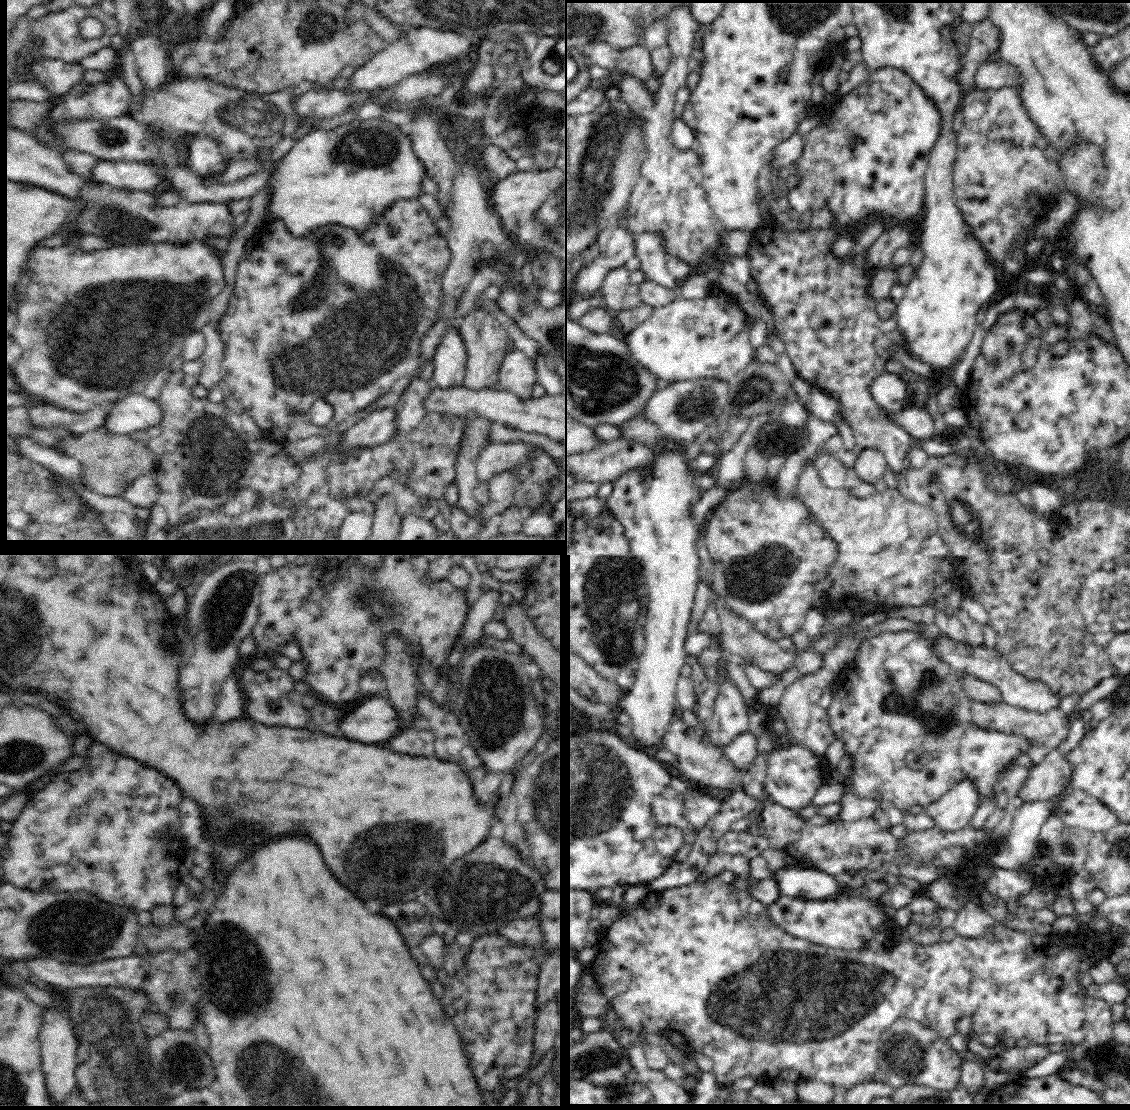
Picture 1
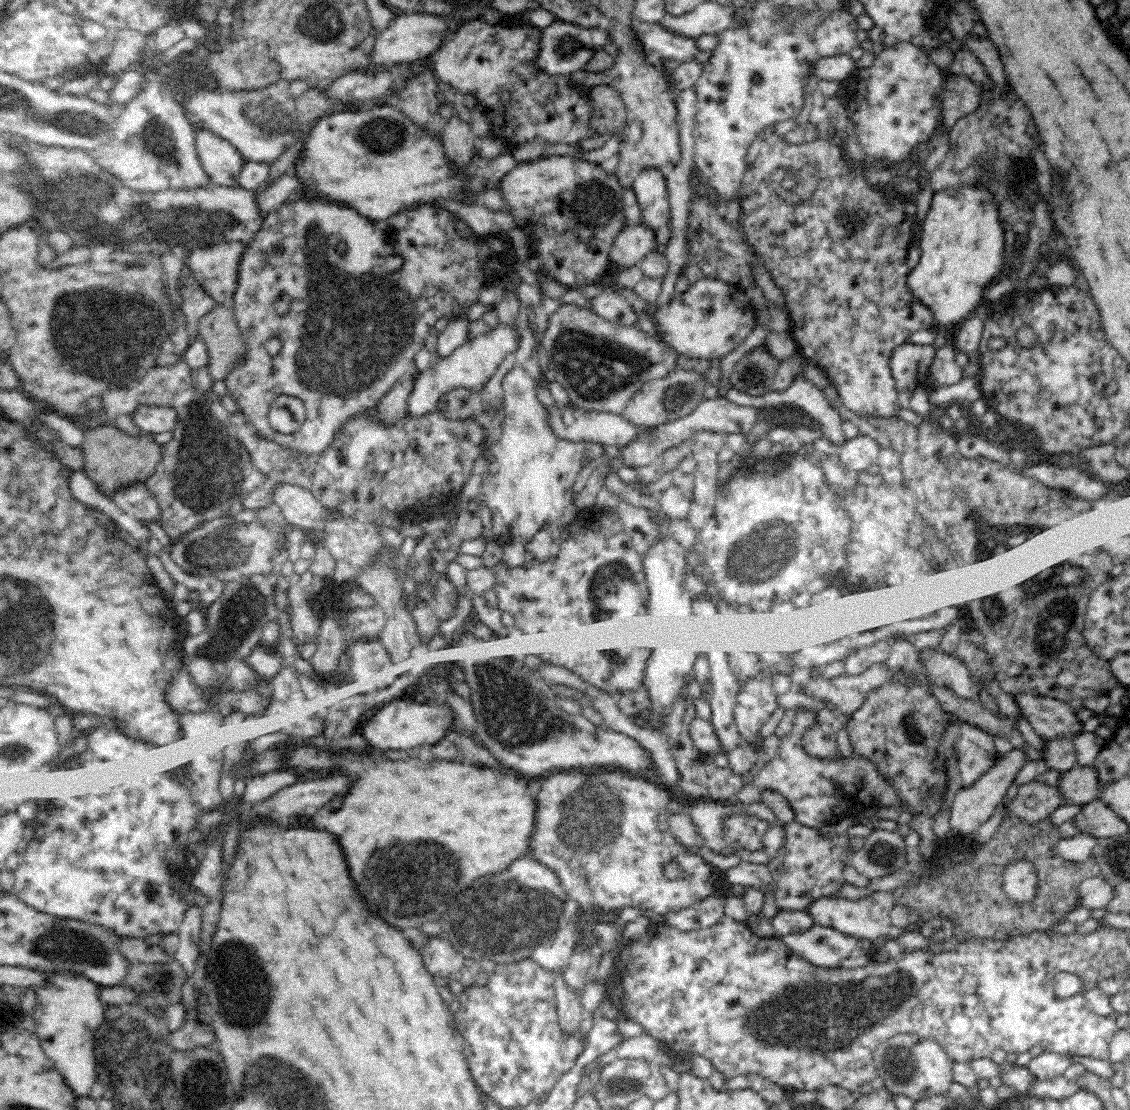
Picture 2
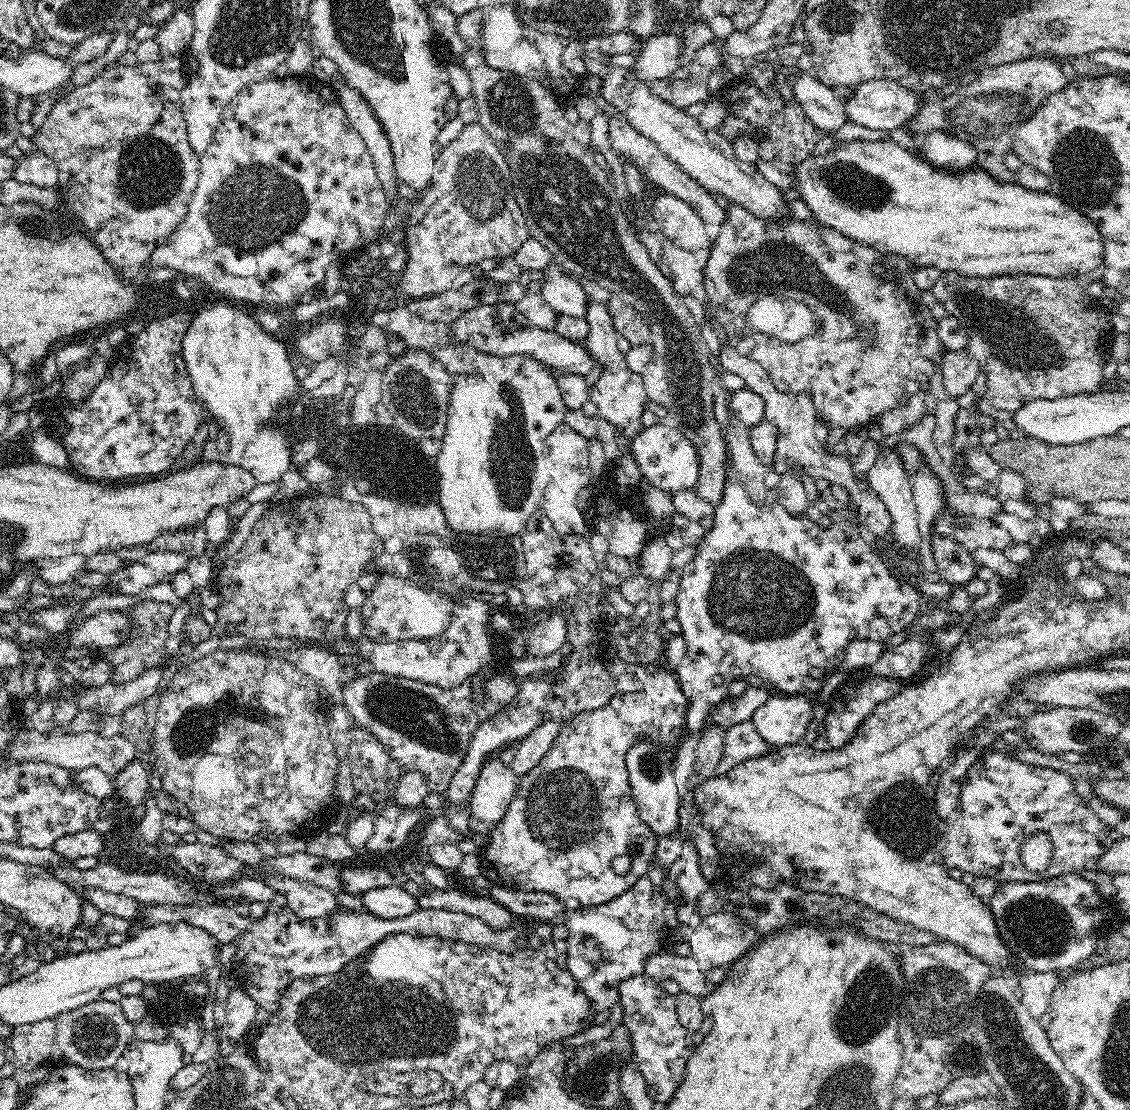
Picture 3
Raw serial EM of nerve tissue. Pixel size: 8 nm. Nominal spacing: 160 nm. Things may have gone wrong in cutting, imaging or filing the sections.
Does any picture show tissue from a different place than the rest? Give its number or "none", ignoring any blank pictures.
none

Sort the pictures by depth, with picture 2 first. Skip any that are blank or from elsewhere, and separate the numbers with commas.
2, 1, 3

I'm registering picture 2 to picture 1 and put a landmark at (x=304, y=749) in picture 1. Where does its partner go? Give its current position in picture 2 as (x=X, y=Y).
(x=310, y=761)

